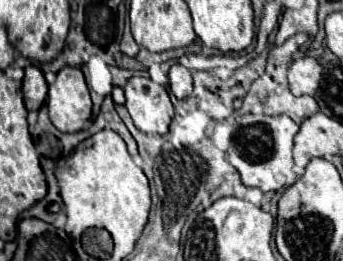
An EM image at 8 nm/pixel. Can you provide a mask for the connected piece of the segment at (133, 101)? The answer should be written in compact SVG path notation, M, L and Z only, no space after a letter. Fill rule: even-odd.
M130 78L124 86L124 92L126 92L126 108L140 132L146 132L146 134L166 134L168 132L170 120L174 116L174 106L164 86L154 84L150 78Z

